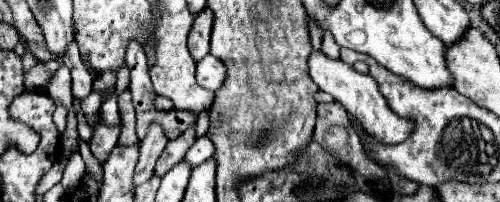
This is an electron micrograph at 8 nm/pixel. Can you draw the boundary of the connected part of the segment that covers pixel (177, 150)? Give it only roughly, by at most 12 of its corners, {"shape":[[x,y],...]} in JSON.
{"shape":[[196,122],[166,144],[154,176],[162,176],[196,142]]}

